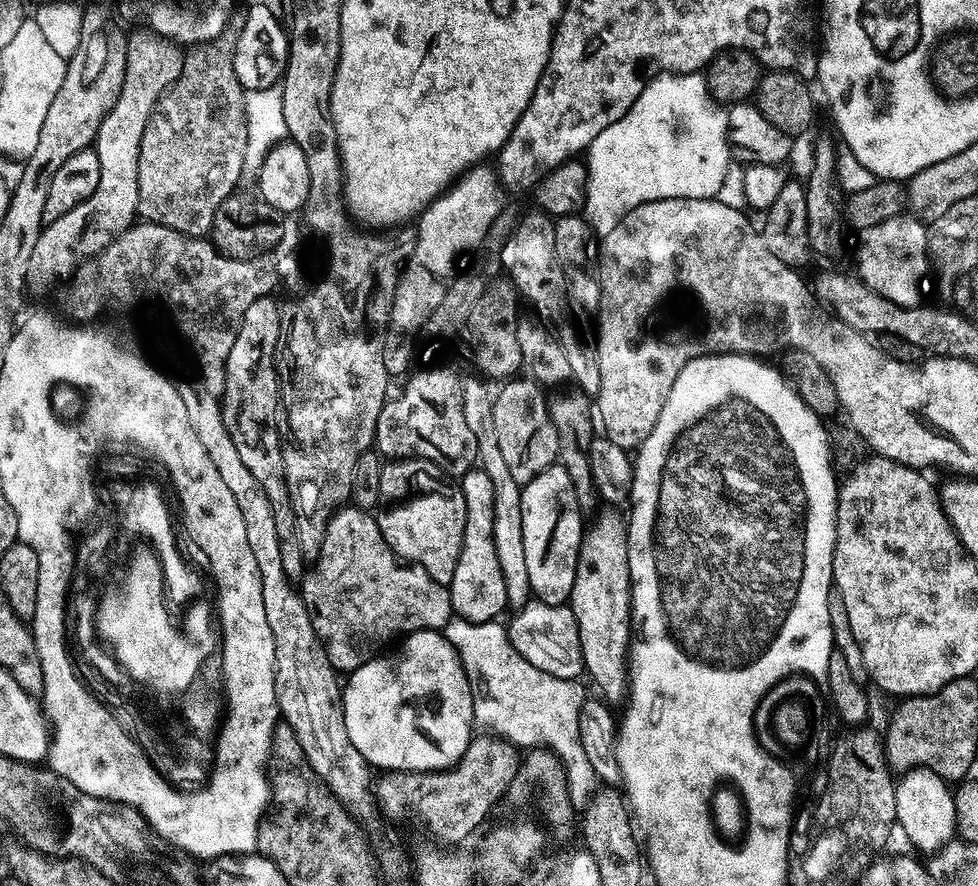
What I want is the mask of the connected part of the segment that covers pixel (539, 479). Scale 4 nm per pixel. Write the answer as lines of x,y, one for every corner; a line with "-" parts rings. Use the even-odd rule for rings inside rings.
560,463
551,464
520,489
522,550
526,550
526,574
537,601
567,605
574,590
574,574
580,543
586,531
585,513
574,494
574,482

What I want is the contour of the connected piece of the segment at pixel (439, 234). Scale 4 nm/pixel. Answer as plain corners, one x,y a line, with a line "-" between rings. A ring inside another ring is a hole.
479,164
459,177
442,195
421,212
417,223
418,234
414,250
415,261
441,278
451,277
460,256
469,255
484,240
487,227
505,209
505,191
495,167
-
454,270
454,271
453,271
-
449,275
449,276
448,276
-
448,276
448,277
447,277

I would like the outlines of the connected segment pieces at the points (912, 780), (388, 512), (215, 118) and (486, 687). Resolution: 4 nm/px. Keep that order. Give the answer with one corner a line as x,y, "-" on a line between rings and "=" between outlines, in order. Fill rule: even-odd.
917,766
903,773
895,781
896,824
904,831
904,836
917,848
920,854
937,852
942,845
957,835
956,798
949,781
943,780
937,772
=
452,490
428,492
425,496
410,499
385,507
385,512
376,516
382,538
386,538
390,550
394,550
401,561
417,564
419,567
426,566
426,570
426,560
434,560
434,550
438,552
436,560
456,560
462,550
462,538
466,530
464,495
458,490
=
233,18
229,20
228,27
225,28
223,35
209,39
206,44
195,45
195,47
185,55
180,77
176,79
171,88
160,97
160,103
156,105
156,111
153,112
152,118
148,122
148,129
142,138
142,146
140,147
140,169
138,170
138,194
140,195
140,201
138,202
136,210
141,221
160,223
162,226
170,227
174,231
183,233
186,236
204,238
212,231
214,214
218,210
218,206
222,206
222,202
237,191
236,183
239,182
240,176
243,177
245,175
246,106
244,105
244,98
246,89
244,85
241,84
238,74
234,70
232,55
236,52
236,37
241,27
241,21
=
456,618
449,623
446,635
460,655
464,672
468,675
473,721
484,727
481,729
517,746
537,745
544,734
540,724
554,722
560,715
575,715
586,698
586,692
579,688
575,679
563,680
532,666
512,645
503,623
487,620
471,624
469,620

